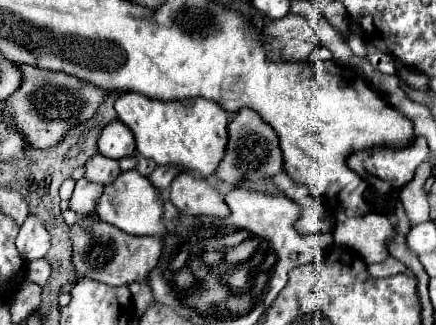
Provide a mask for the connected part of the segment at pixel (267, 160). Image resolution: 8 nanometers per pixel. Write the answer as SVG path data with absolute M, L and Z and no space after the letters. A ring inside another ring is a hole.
M242 108L228 124L228 142L224 158L220 160L214 176L218 182L226 182L236 188L242 182L256 184L282 172L282 152L278 146L276 132L250 108Z

